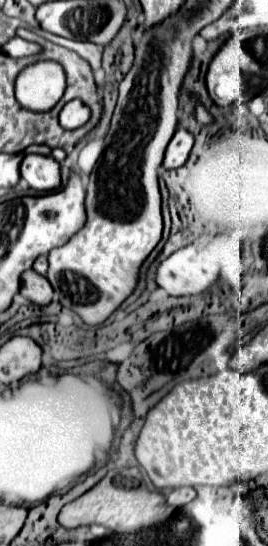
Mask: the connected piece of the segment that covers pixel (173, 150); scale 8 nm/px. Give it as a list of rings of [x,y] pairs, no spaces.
[[[179,128],[171,142],[167,144],[167,150],[165,150],[165,158],[163,158],[163,168],[179,168],[187,162],[189,158],[189,152],[193,148],[193,136],[185,130],[185,128]]]

